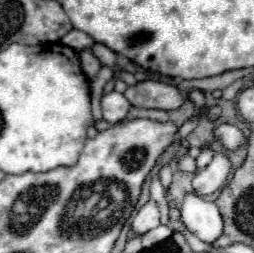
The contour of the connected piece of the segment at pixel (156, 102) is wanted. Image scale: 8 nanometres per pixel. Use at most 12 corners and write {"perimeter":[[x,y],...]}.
{"perimeter":[[162,80],[128,86],[126,100],[136,108],[176,110],[186,96]]}

